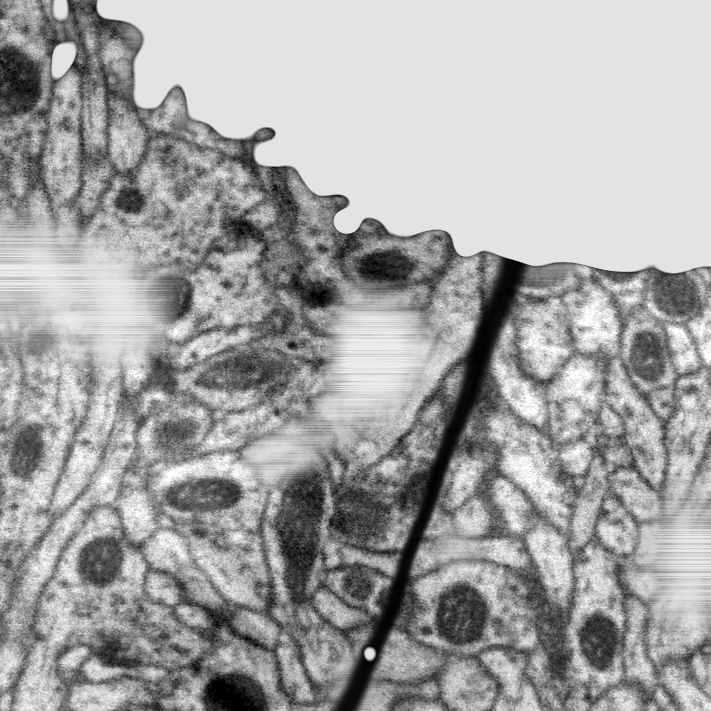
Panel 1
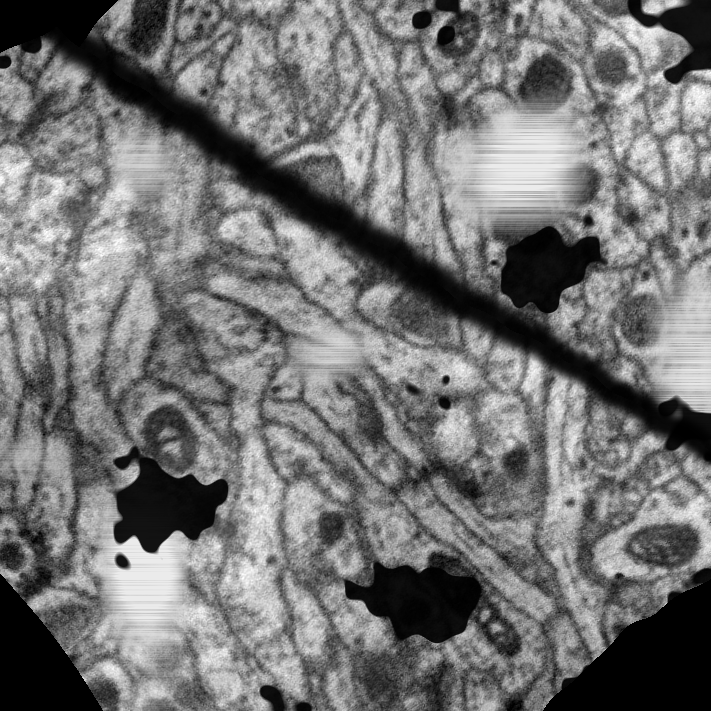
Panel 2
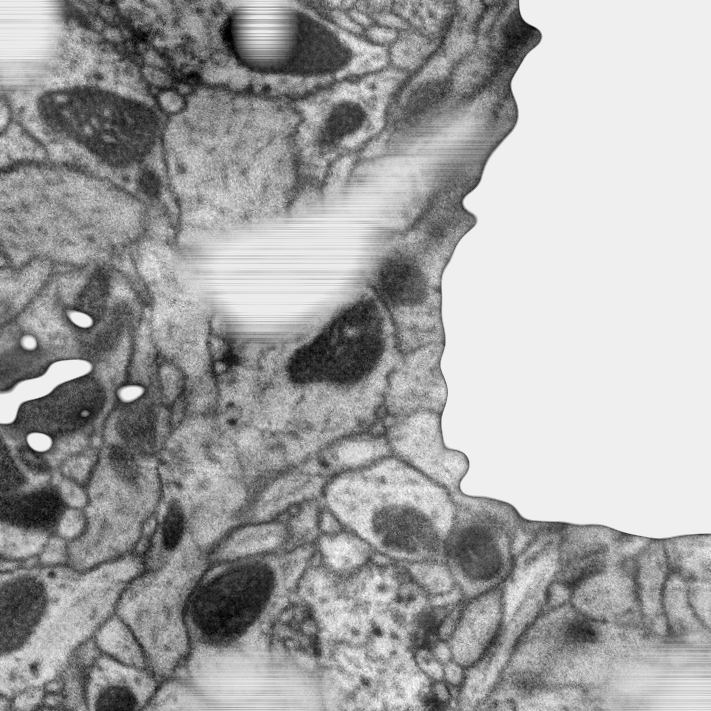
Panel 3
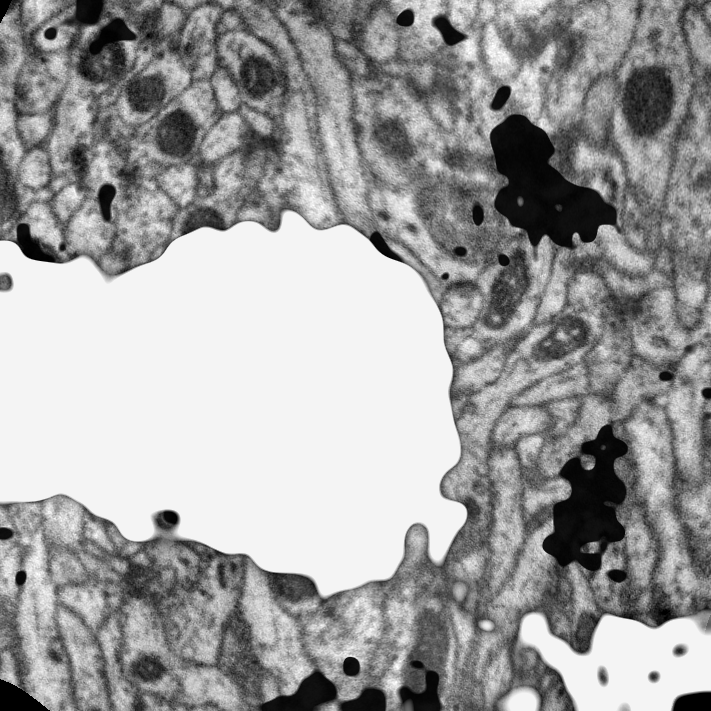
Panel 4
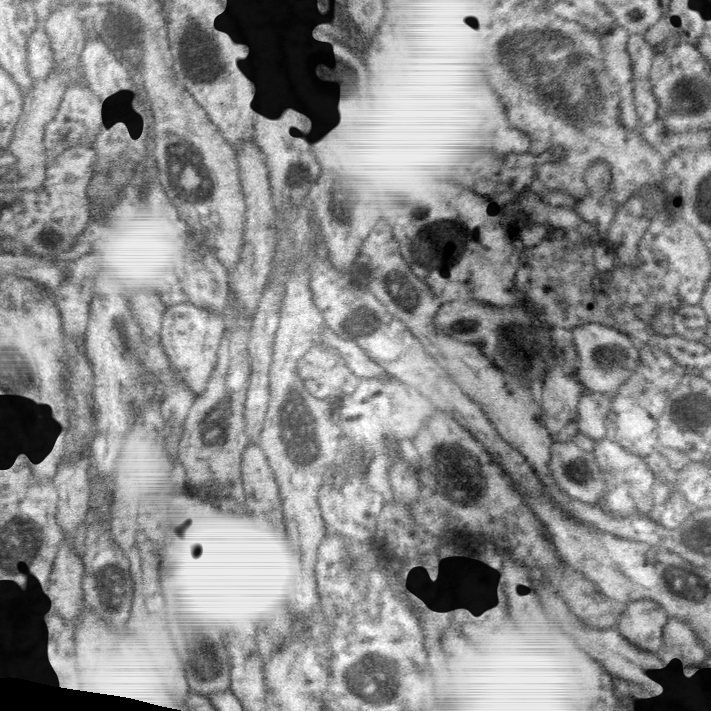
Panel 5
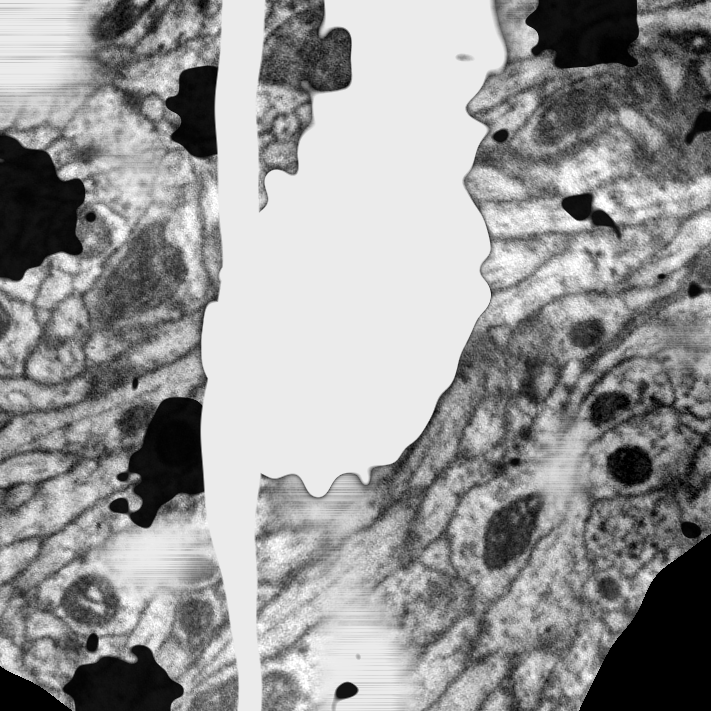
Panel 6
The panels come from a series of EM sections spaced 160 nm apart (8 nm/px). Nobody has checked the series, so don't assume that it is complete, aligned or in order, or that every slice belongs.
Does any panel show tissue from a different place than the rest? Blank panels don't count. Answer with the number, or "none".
3

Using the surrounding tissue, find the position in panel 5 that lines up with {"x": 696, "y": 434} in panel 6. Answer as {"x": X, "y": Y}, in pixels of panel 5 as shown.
{"x": 22, "y": 182}

